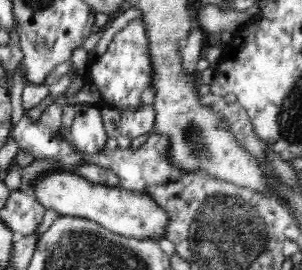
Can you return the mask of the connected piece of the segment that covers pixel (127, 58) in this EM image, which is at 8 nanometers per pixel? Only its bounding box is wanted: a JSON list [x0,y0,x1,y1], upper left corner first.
[86,20,154,111]

